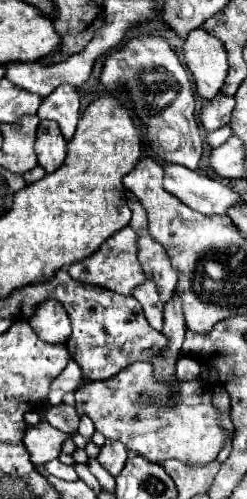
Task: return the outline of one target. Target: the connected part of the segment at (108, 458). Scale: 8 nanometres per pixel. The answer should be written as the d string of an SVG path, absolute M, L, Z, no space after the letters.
M106 440L106 444L102 446L100 454L98 454L98 462L112 474L112 476L118 476L120 470L124 468L124 462L128 458L128 450L124 448L124 444L120 442L112 442L112 440Z

